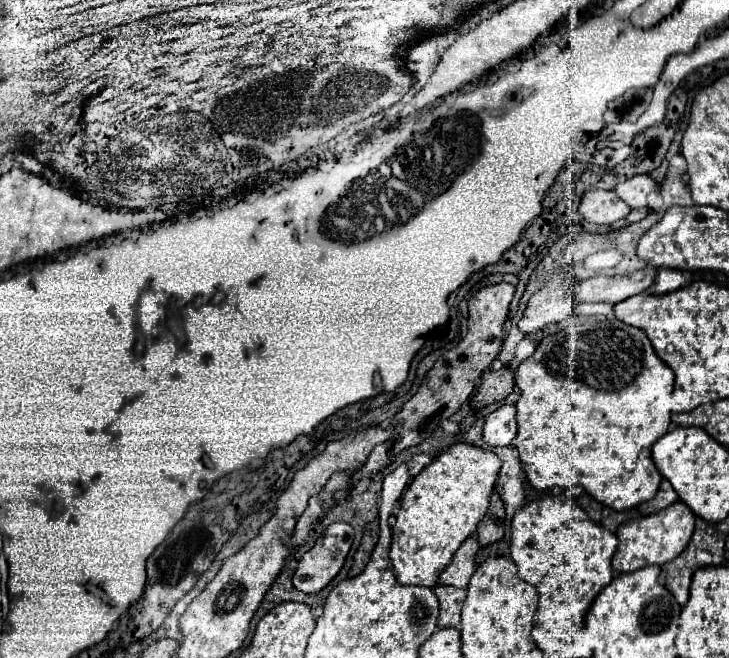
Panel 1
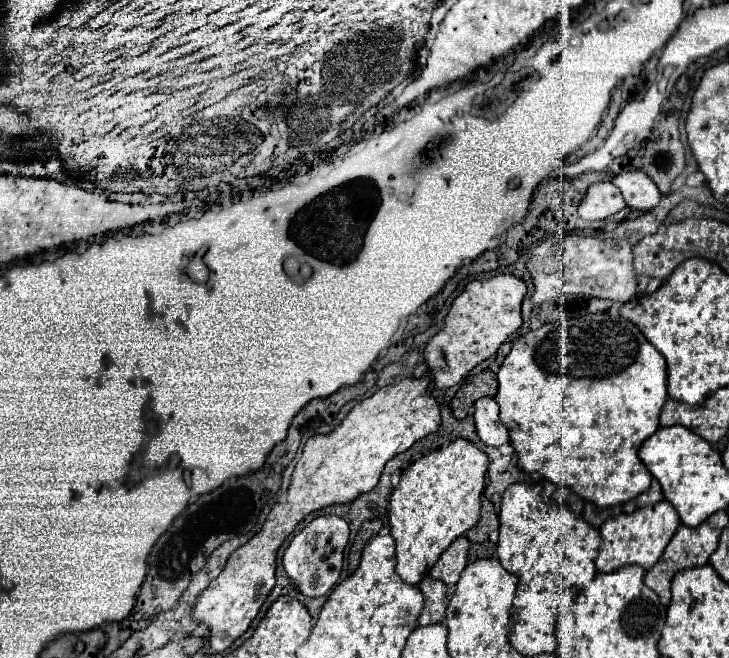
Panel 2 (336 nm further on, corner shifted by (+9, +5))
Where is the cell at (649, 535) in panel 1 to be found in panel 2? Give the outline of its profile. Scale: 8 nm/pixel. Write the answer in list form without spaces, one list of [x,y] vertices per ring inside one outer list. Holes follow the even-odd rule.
[[[661,500],[659,504],[653,504],[653,506],[639,508],[633,514],[621,514],[617,518],[609,518],[599,528],[603,544],[601,544],[599,554],[595,558],[597,570],[599,572],[613,572],[613,570],[627,566],[627,564],[639,564],[645,570],[649,570],[663,554],[665,546],[669,544],[669,540],[675,534],[679,524],[681,524],[679,514],[675,512],[675,508],[671,504],[667,504],[667,500]]]

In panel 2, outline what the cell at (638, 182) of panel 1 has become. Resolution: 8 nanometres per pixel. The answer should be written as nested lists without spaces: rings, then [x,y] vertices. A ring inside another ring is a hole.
[[[623,172],[611,180],[623,194],[631,210],[651,210],[661,202],[661,192],[643,172]]]

